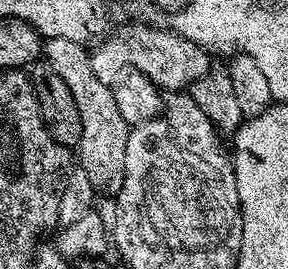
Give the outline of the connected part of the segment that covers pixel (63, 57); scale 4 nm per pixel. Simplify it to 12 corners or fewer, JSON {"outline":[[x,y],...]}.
{"outline":[[47,39],[42,58],[82,116],[79,169],[115,196],[130,128],[85,43]]}

